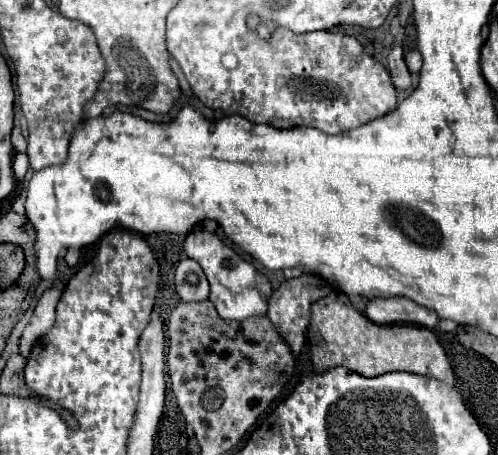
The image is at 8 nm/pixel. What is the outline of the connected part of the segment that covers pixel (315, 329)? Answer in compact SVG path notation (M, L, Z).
M330 292L326 298L312 304L312 322L308 328L308 342L312 350L312 364L318 372L342 366L362 376L378 376L392 370L406 370L438 378L454 386L454 372L444 348L432 330L410 324L378 326L356 312L342 292Z

